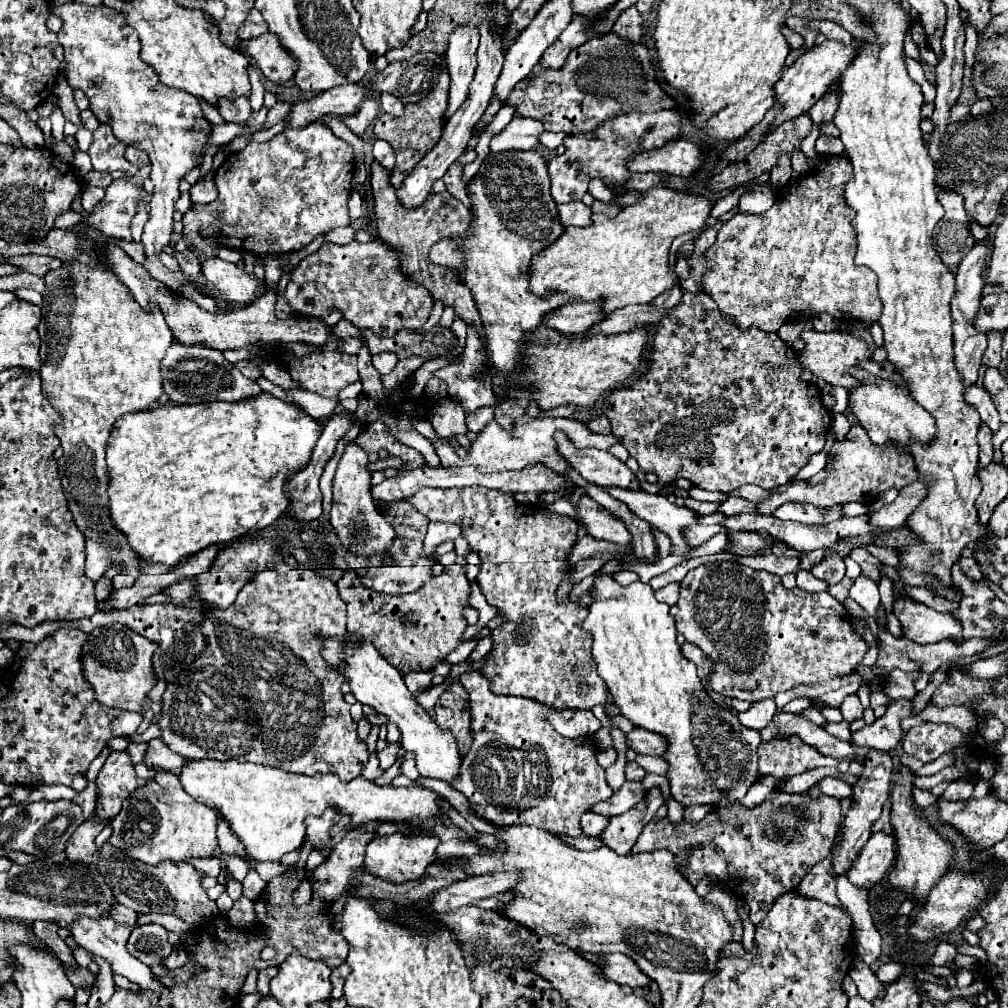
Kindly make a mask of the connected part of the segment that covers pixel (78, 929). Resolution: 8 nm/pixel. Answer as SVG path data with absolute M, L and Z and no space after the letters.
M78 916L68 928L70 928L70 936L74 938L74 942L76 942L80 948L84 948L84 950L88 950L88 952L92 952L92 954L96 954L96 956L106 958L106 960L112 964L112 970L114 970L116 974L126 976L130 982L138 984L140 988L152 988L152 990L164 988L164 986L160 986L160 984L152 978L152 972L150 972L150 968L148 968L146 964L142 964L140 960L136 960L134 956L128 954L126 942L128 942L128 936L130 936L130 932L132 932L132 926L128 926L128 924L116 924L116 922L114 922L112 918L108 918L108 916L102 916L102 918Z

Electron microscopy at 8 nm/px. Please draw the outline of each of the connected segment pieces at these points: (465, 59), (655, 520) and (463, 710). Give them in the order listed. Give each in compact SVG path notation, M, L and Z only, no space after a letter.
M474 26L458 28L450 36L450 44L446 50L446 62L450 72L450 98L448 98L448 110L444 112L444 118L452 116L462 102L468 96L468 86L472 82L474 70L476 70L476 48L478 48L478 30Z
M604 488L612 498L624 502L630 512L646 520L650 526L662 530L672 540L672 556L688 556L690 548L682 536L682 526L696 522L696 512L686 506L668 502L666 496L648 494L642 490L624 490L624 488Z
M456 684L448 688L436 702L434 708L434 720L440 728L450 730L456 738L460 756L466 756L472 744L472 732L468 728L470 716L468 716L468 694L464 692L462 684Z

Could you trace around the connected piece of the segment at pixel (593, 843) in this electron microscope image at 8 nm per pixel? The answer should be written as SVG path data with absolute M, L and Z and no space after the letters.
M558 836L560 840L566 840L566 844L574 846L574 848L580 848L580 850L590 850L590 848L596 848L596 846L602 846L602 840L598 838L586 838L586 836L580 836L580 838L568 838L568 836Z

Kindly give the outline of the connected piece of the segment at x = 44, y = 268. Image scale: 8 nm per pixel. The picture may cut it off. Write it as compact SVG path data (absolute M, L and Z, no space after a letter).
M16 256L16 258L6 258L6 264L12 264L28 274L36 274L36 276L44 276L48 270L60 268L60 260L58 258L50 258L50 256Z

